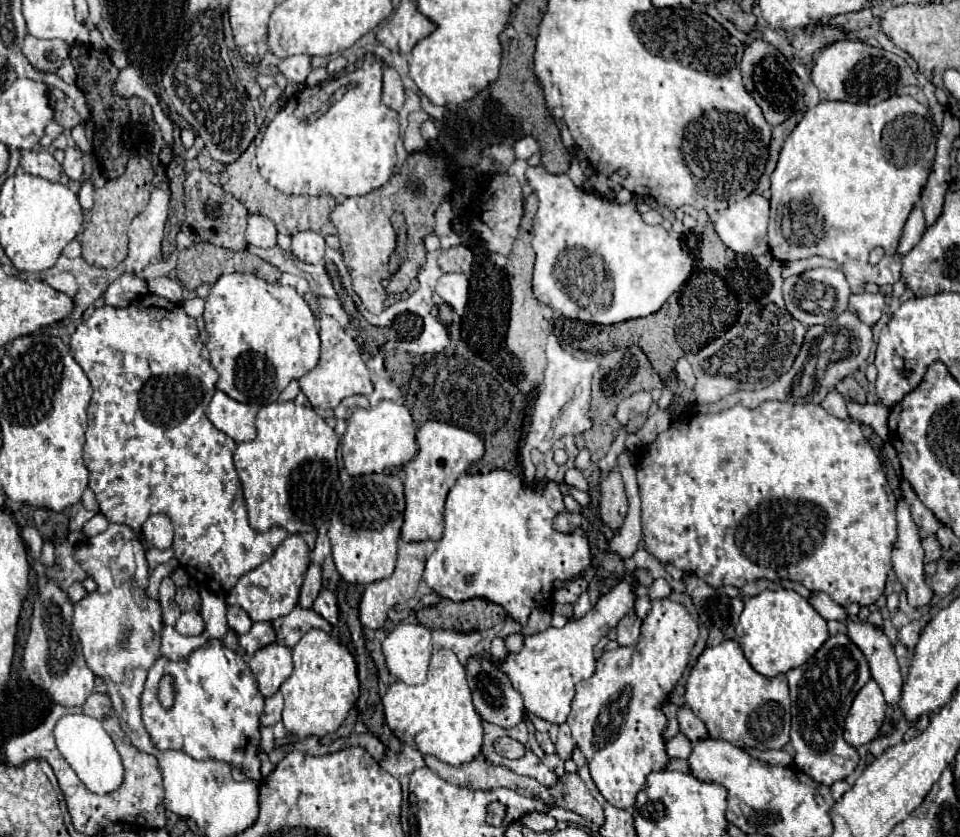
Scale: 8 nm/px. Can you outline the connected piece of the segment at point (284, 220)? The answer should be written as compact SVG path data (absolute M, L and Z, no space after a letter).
M255 141L247 147L247 151L233 163L225 165L225 169L219 173L219 181L221 181L221 187L231 193L237 201L241 201L249 213L257 213L257 215L263 215L267 219L271 219L277 227L279 233L287 233L287 235L293 235L295 231L301 231L301 229L313 229L313 221L311 221L311 211L309 211L309 203L305 203L307 199L299 199L299 197L293 197L293 195L285 195L277 189L273 189L259 173L257 173L257 165L253 165L255 161Z

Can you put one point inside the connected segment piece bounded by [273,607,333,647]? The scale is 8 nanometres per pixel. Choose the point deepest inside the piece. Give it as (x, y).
(292, 627)

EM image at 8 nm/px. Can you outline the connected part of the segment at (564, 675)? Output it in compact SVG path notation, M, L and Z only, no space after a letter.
M631 577L619 581L607 595L597 601L597 605L585 617L567 621L567 625L561 629L549 627L541 633L525 637L525 645L519 653L509 653L505 663L495 663L503 673L509 675L513 687L523 695L523 703L529 713L535 713L537 717L557 725L565 723L571 709L575 685L595 673L593 647L603 635L607 635L611 627L619 623L621 617L633 613L633 587L635 581Z

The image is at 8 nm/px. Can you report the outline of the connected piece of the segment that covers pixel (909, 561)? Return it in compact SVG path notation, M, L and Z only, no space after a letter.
M903 495L897 501L897 523L899 523L899 529L897 529L897 541L893 547L893 569L907 591L909 603L913 607L923 607L931 601L933 591L925 585L921 537Z

